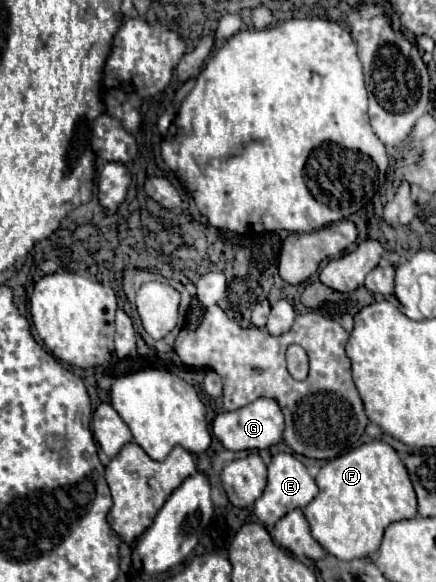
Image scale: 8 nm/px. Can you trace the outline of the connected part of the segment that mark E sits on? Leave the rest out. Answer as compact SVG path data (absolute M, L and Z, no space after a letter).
M277 453L269 463L267 487L265 487L263 495L255 501L255 515L263 525L273 525L291 509L305 507L309 501L315 499L317 493L319 493L319 489L315 485L315 479L309 475L307 467L299 459L295 459L291 453Z

